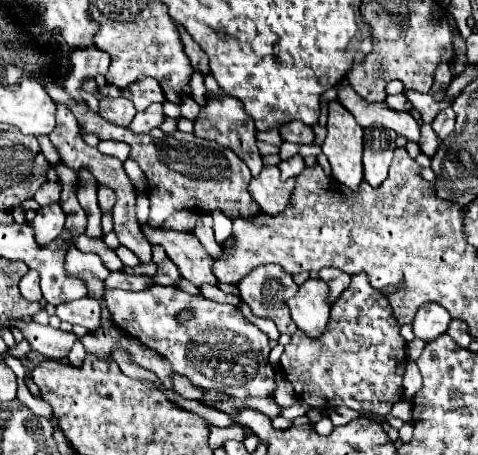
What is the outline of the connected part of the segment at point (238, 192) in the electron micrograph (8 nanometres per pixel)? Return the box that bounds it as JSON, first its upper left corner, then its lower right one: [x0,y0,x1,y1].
[46,82,260,226]

